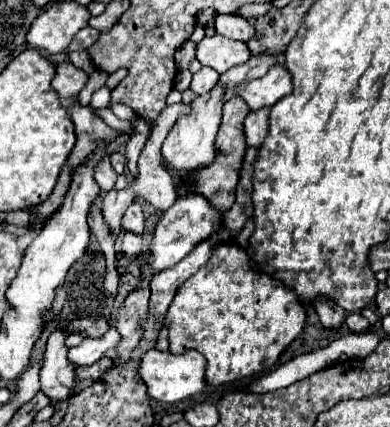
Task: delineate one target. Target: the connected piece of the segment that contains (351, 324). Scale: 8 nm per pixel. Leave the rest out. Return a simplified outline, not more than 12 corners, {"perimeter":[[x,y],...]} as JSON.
{"perimeter":[[348,314],[346,324],[352,332],[370,328],[362,314]]}

